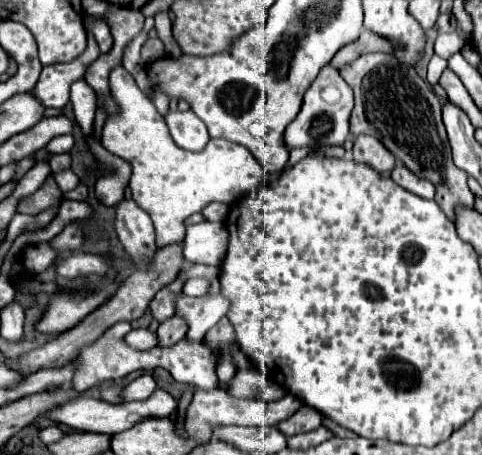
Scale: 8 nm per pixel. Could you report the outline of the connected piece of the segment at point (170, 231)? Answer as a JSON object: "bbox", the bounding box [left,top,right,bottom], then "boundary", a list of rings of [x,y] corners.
{"bbox":[102,67,266,247],"boundary":[[[122,67],[110,73],[110,93],[118,105],[118,113],[106,119],[102,129],[102,145],[110,153],[132,163],[128,189],[132,193],[132,201],[152,217],[158,247],[182,241],[186,233],[184,219],[200,213],[206,203],[220,201],[230,205],[262,185],[266,175],[264,169],[256,163],[248,149],[236,143],[210,139],[200,153],[180,149],[172,141],[164,117],[140,91],[134,77]]]}

